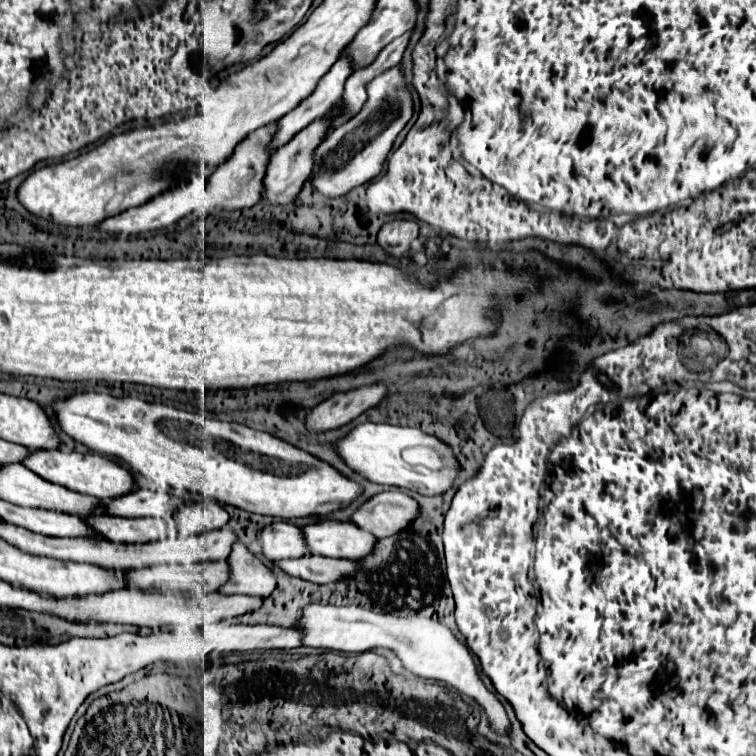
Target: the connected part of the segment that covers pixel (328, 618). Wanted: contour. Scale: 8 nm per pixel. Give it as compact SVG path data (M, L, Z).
M307 604L301 610L301 616L295 628L303 634L303 646L313 648L329 648L339 652L365 652L373 648L387 648L393 650L403 666L419 676L419 678L433 678L453 686L459 694L473 698L483 714L489 720L489 730L499 738L507 738L511 730L511 720L499 702L499 698L489 692L475 668L471 652L465 644L461 644L449 628L441 622L421 618L421 616L407 616L395 618L387 614L375 614L361 606L331 606L331 604Z

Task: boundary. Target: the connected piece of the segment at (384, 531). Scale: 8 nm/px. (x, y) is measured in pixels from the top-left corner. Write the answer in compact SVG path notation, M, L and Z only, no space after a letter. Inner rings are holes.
M387 490L365 500L353 514L351 522L373 536L393 536L407 528L419 514L419 506L401 490Z

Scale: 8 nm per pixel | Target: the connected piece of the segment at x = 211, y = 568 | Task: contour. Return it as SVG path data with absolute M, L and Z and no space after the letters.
M225 560L205 562L205 584L209 590L217 590L221 584L225 584L227 576L229 576L229 568Z

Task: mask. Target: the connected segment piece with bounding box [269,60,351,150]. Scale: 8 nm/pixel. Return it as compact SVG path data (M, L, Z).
M339 60L331 66L331 70L317 82L317 88L313 94L303 98L293 110L287 112L287 116L281 116L275 126L275 134L271 138L269 148L277 150L283 144L287 144L301 128L311 124L317 116L327 112L327 108L339 98L339 92L343 92L343 80L351 74L351 68L347 64L339 64Z

